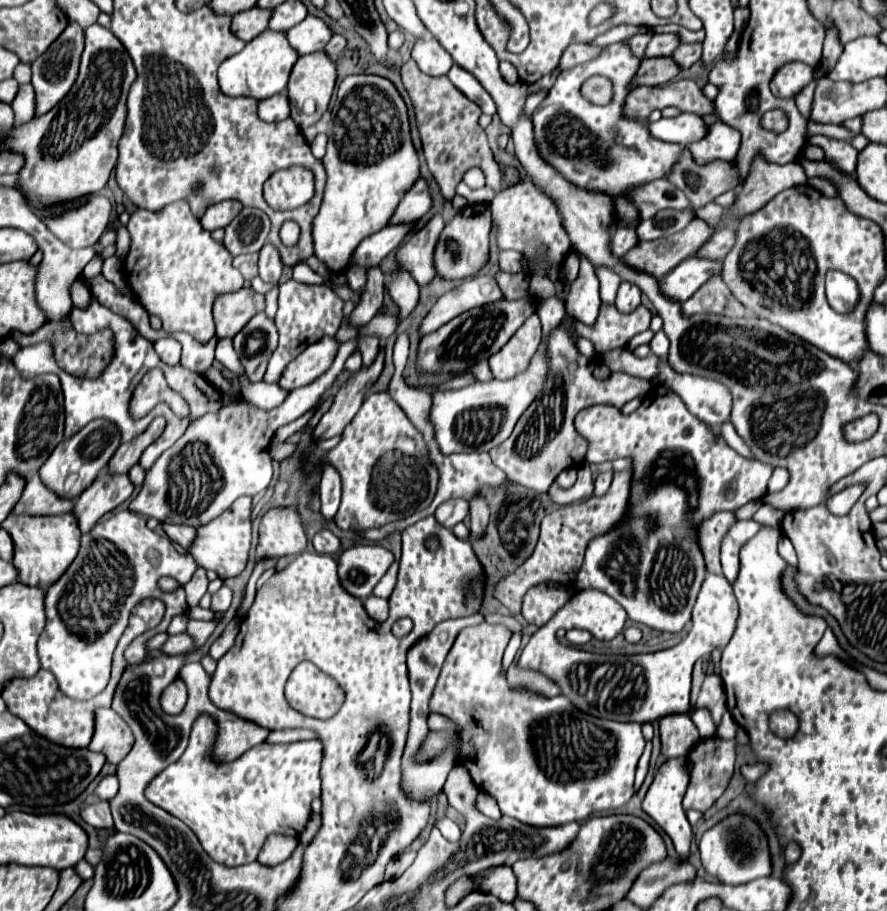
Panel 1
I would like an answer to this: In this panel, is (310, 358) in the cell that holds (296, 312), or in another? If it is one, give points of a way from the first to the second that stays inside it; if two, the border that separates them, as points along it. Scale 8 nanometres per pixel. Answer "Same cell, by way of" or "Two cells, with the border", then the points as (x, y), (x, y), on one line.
Two cells, with the border (278, 384), (282, 374), (285, 372), (286, 366), (305, 351), (309, 345), (320, 341), (323, 337), (335, 336)

